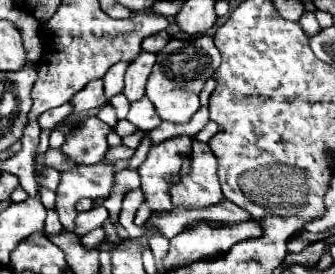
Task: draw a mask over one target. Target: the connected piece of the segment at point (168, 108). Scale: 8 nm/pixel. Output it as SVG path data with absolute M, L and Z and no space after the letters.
M191 37L191 39L171 39L163 51L157 53L157 63L147 81L147 97L155 105L159 117L169 123L187 123L191 115L199 109L199 93L205 81L221 65L221 53L217 51L213 39Z

